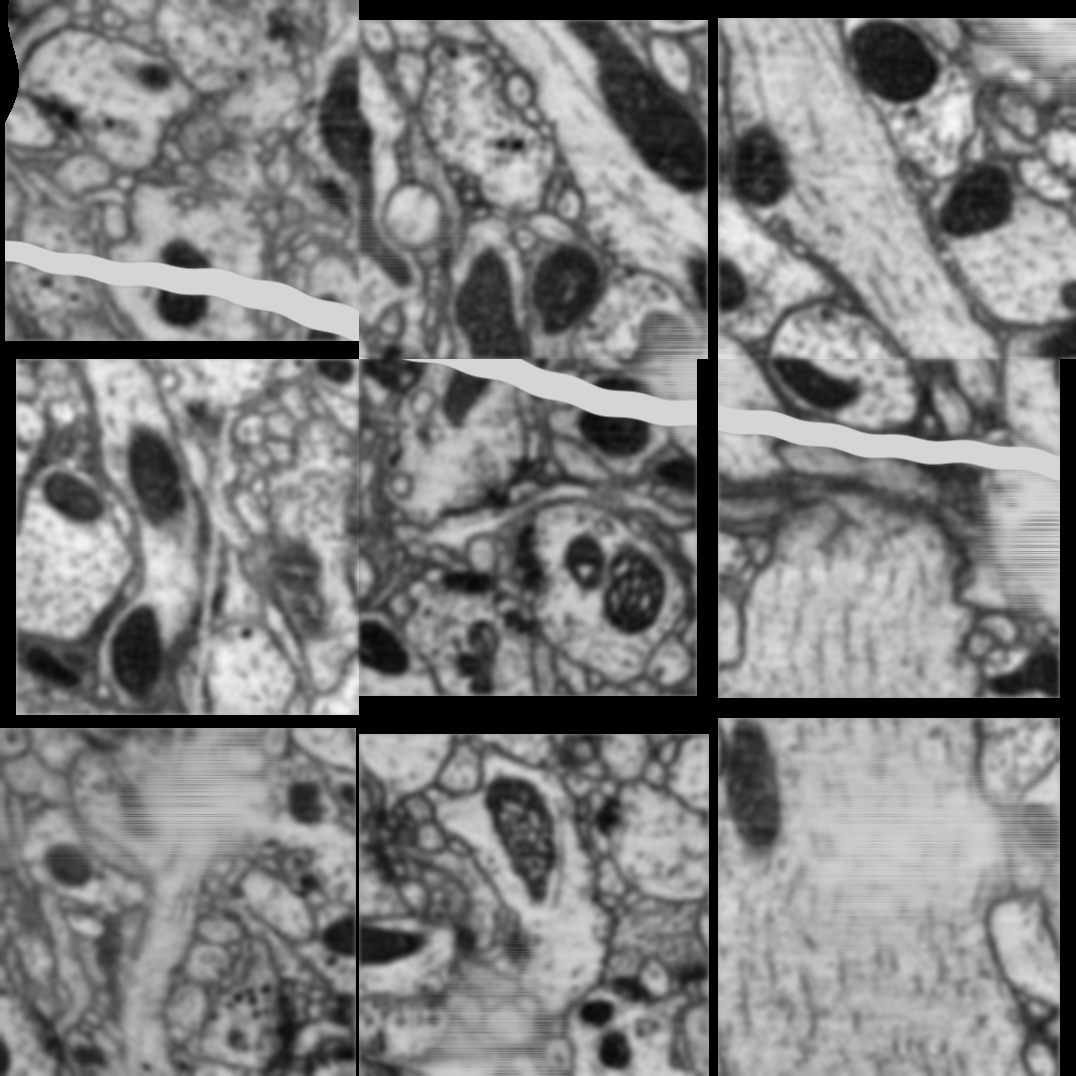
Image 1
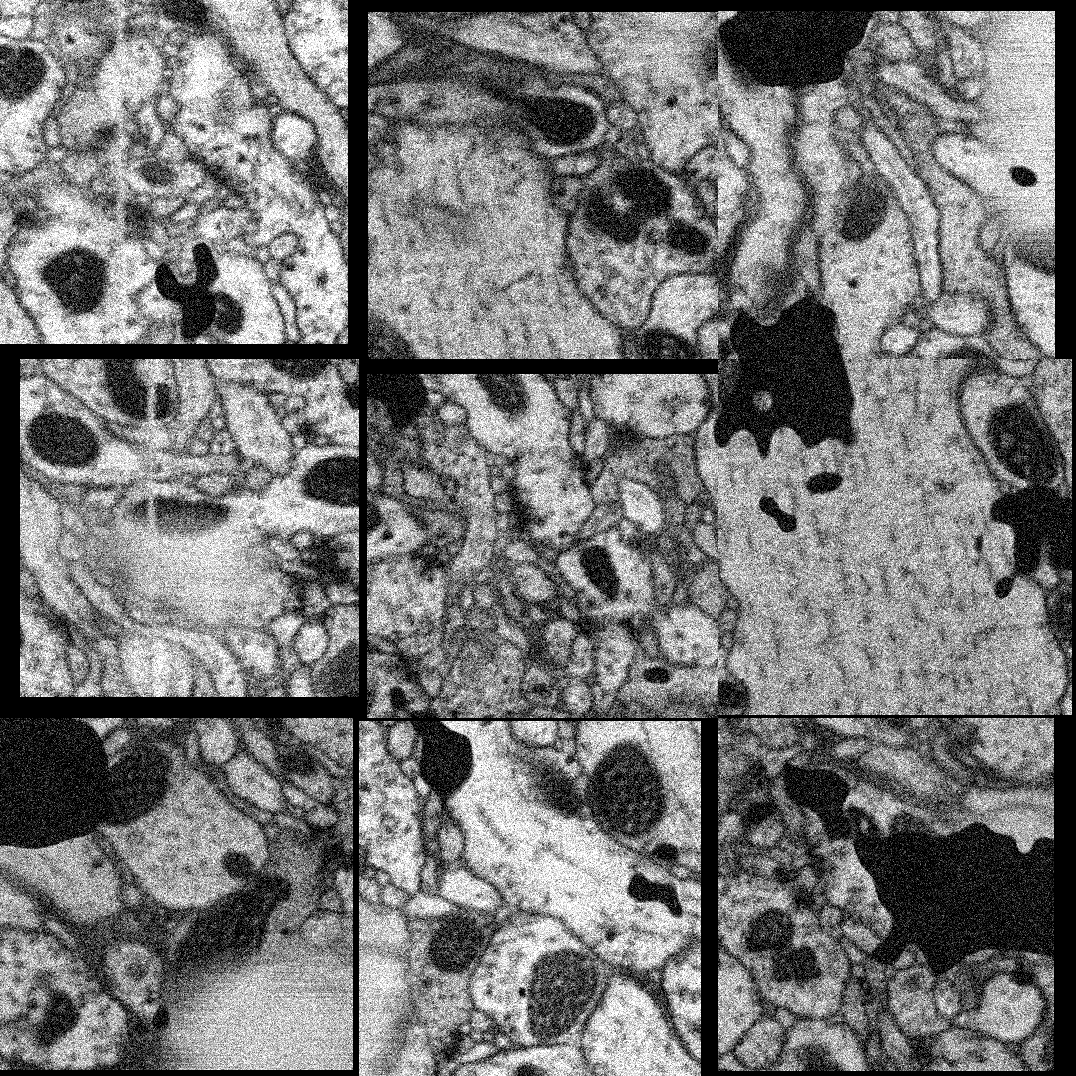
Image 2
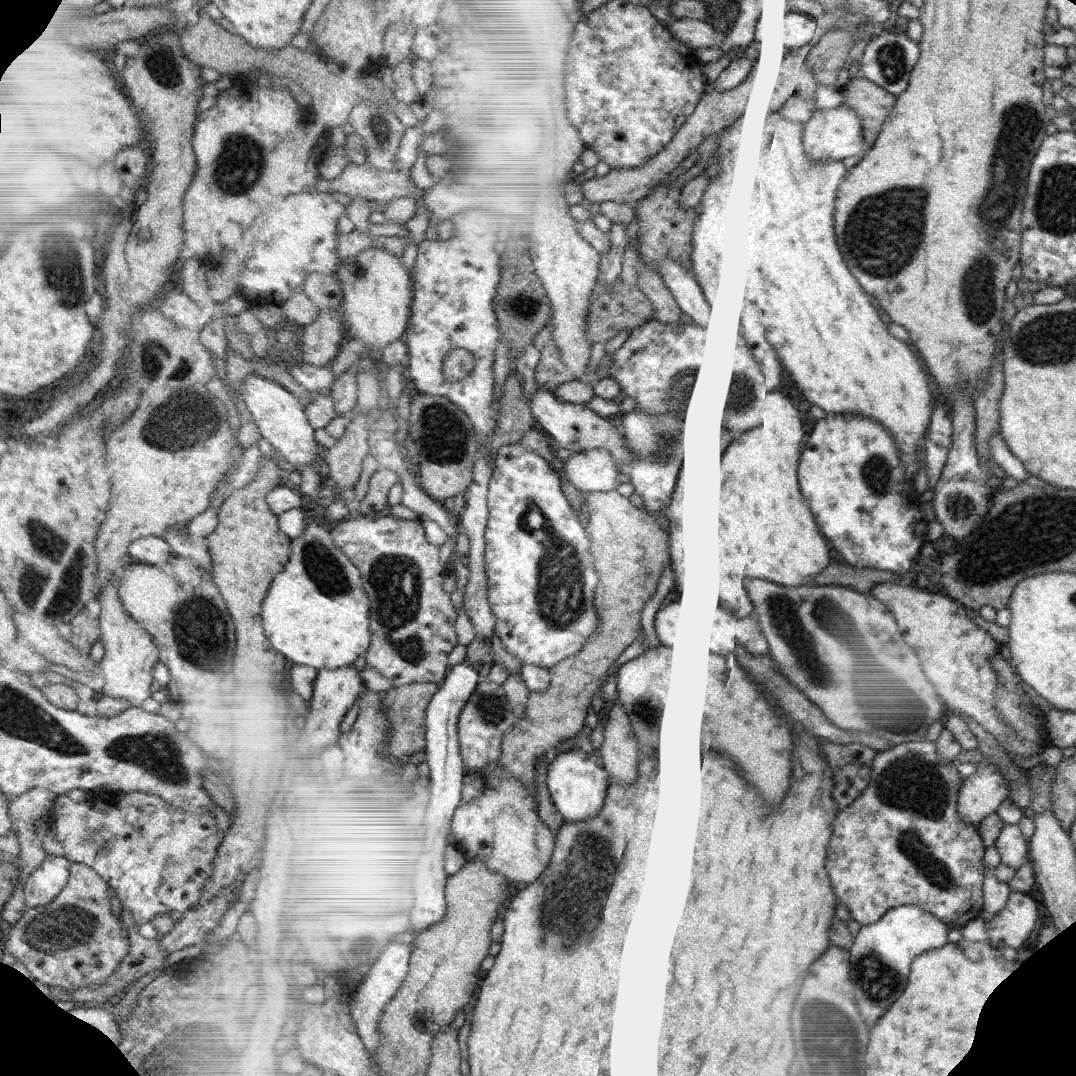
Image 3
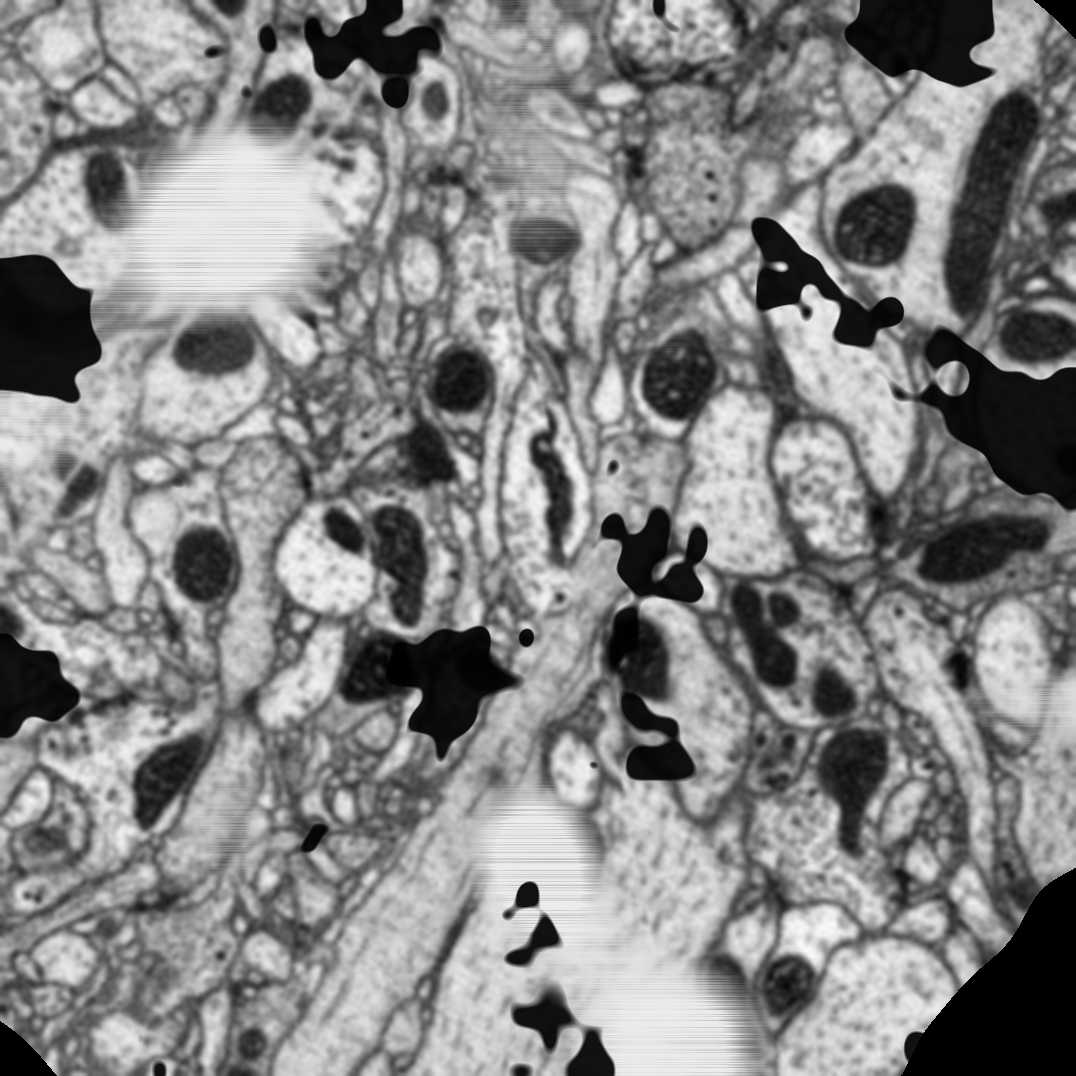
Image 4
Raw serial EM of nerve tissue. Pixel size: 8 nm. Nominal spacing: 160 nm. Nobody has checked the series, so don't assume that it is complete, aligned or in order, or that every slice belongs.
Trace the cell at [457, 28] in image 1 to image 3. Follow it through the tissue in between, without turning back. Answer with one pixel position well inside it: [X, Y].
[696, 35]

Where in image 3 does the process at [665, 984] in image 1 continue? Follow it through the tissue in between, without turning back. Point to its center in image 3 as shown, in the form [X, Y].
[447, 769]

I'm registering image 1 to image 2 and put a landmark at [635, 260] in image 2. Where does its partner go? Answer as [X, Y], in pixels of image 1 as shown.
[1018, 747]

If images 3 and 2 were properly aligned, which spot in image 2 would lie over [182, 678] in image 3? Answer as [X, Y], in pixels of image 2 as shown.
[309, 399]

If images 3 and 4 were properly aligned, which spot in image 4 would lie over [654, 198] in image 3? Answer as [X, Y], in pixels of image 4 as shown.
[682, 139]

